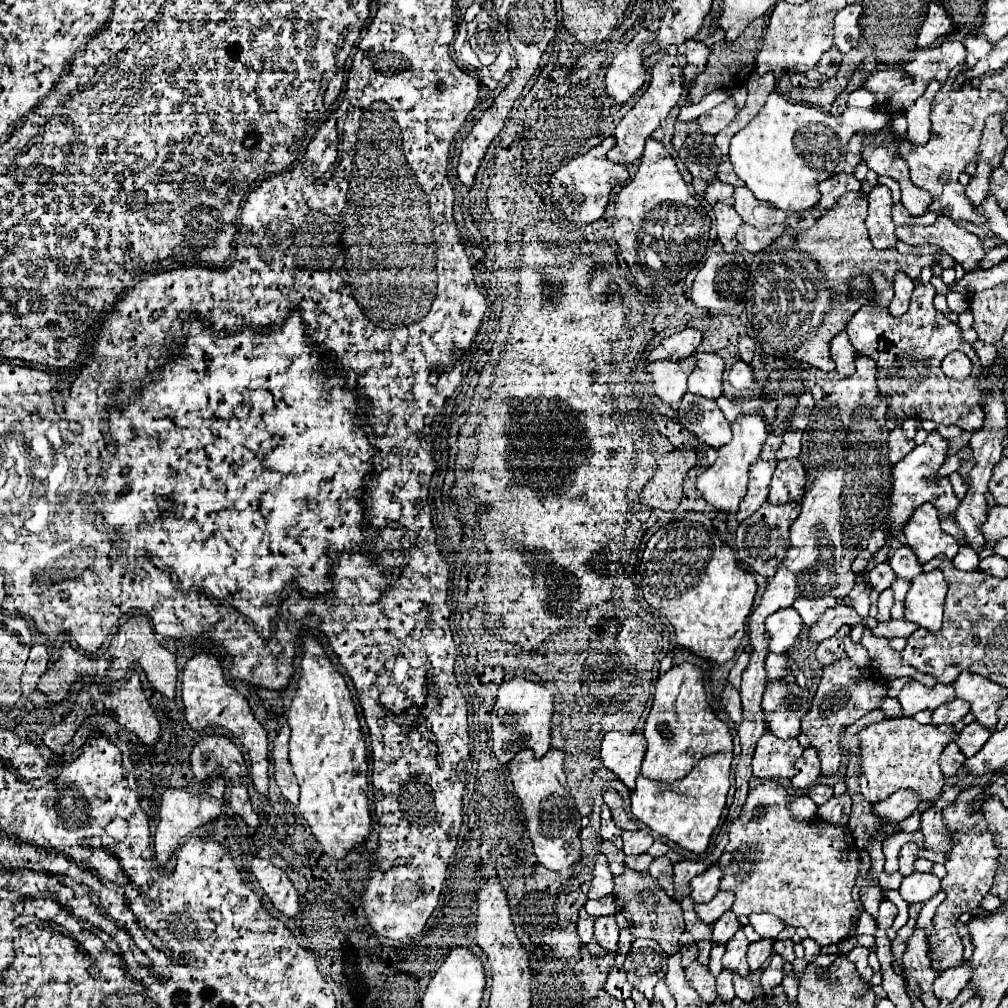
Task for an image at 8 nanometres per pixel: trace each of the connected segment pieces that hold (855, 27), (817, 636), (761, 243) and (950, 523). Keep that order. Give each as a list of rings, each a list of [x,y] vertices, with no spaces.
[[[860,4],[846,6],[844,10],[840,10],[836,14],[834,44],[842,54],[846,54],[848,50],[852,50],[852,48],[856,48],[860,44],[860,24],[858,24],[860,14],[862,14]]]
[[[836,606],[836,608],[830,608],[826,610],[812,626],[810,626],[810,632],[808,632],[808,638],[812,642],[824,642],[826,638],[834,636],[836,630],[844,624],[858,624],[862,618],[848,606]]]
[[[742,224],[736,238],[738,238],[738,242],[742,244],[744,250],[756,254],[756,252],[764,250],[766,246],[770,246],[782,232],[784,232],[782,224],[772,224],[770,228],[764,228],[764,230],[758,230],[754,226]]]
[[[948,516],[945,519],[941,520],[940,526],[945,532],[952,535],[959,542],[962,542],[960,540],[964,538],[964,533],[958,528],[957,525],[955,525],[955,520],[952,516]]]

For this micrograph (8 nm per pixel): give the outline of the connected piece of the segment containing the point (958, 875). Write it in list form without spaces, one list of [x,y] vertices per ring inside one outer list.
[[[980,786],[962,790],[960,796],[956,798],[956,802],[952,802],[952,806],[944,808],[942,813],[944,824],[954,830],[956,844],[948,852],[948,858],[944,862],[944,866],[948,870],[948,876],[942,880],[942,890],[948,892],[948,898],[940,904],[938,912],[934,916],[934,936],[928,938],[928,944],[930,944],[932,956],[936,958],[934,964],[944,964],[944,970],[952,968],[956,964],[962,964],[964,946],[962,946],[962,940],[960,940],[958,930],[956,930],[958,916],[980,906],[982,898],[992,888],[994,874],[996,874],[996,862],[998,862],[1000,850],[994,844],[994,836],[988,828],[986,818],[984,818],[984,806],[976,804],[976,800],[986,798],[984,790],[986,788],[980,788]]]

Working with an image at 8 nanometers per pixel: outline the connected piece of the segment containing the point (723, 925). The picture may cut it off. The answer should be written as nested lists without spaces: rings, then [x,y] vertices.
[[[728,910],[726,914],[722,914],[722,918],[718,922],[714,922],[714,932],[712,932],[712,938],[714,942],[720,942],[720,944],[726,944],[734,934],[736,930],[740,930],[740,922],[738,922],[738,916]]]

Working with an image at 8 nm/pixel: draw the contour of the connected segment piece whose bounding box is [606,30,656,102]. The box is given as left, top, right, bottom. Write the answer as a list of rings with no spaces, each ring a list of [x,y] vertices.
[[[640,30],[636,38],[618,54],[606,72],[606,92],[618,102],[628,102],[644,84],[642,50],[656,38],[650,30]]]

